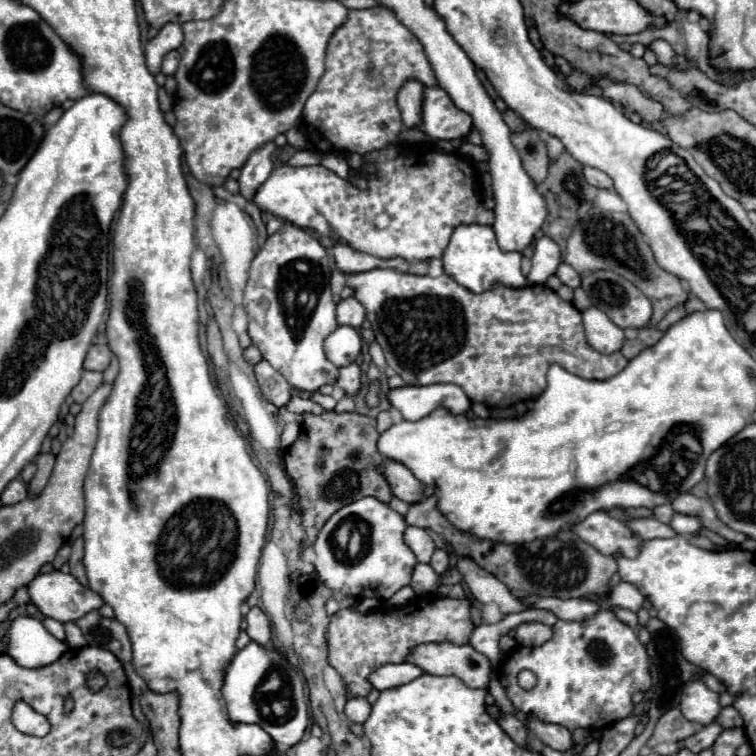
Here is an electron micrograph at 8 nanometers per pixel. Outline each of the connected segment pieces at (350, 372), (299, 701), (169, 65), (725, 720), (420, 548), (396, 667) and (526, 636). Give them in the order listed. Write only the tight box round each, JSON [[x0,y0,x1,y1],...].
[[337,362,361,394],[223,642,309,748],[163,50,179,76],[717,706,743,728],[403,526,435,564],[367,662,423,692],[515,622,553,646]]

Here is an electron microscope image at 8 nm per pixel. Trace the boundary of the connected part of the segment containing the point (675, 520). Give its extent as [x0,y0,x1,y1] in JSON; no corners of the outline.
[669,512,703,536]

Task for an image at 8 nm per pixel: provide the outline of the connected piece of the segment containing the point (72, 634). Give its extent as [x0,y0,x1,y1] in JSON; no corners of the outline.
[65,622,87,648]

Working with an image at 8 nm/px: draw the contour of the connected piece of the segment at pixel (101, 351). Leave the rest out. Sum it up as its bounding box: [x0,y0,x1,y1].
[83,344,111,372]

